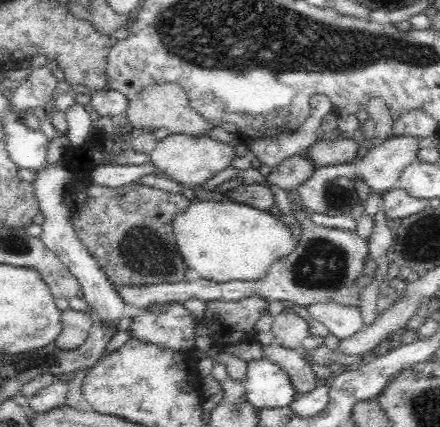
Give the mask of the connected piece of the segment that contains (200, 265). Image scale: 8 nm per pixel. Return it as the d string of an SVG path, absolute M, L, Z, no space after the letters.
M193 199L181 214L173 218L173 235L185 265L199 277L214 282L253 282L263 278L269 266L293 254L297 240L289 226L284 226L269 211L229 200Z

